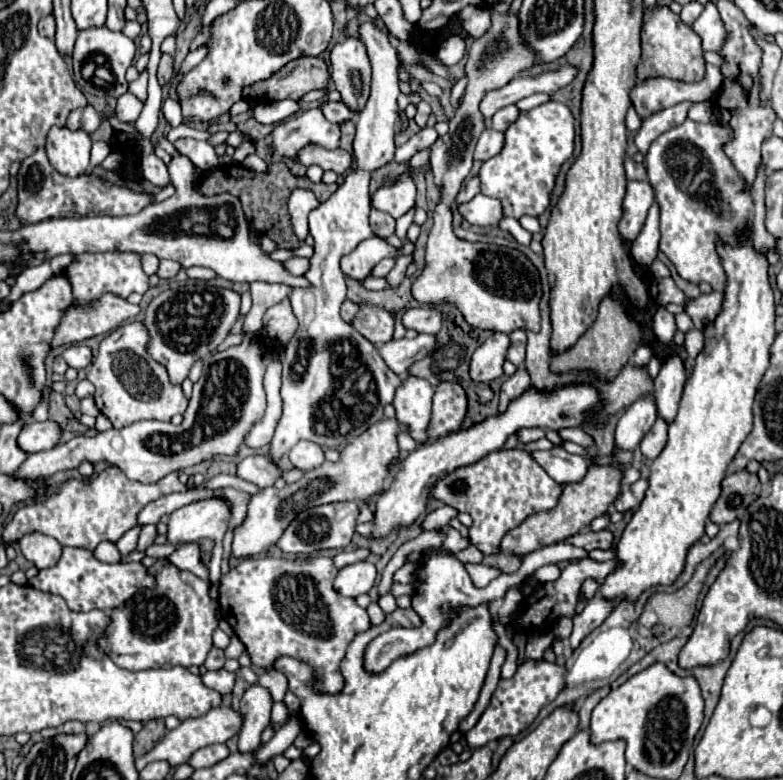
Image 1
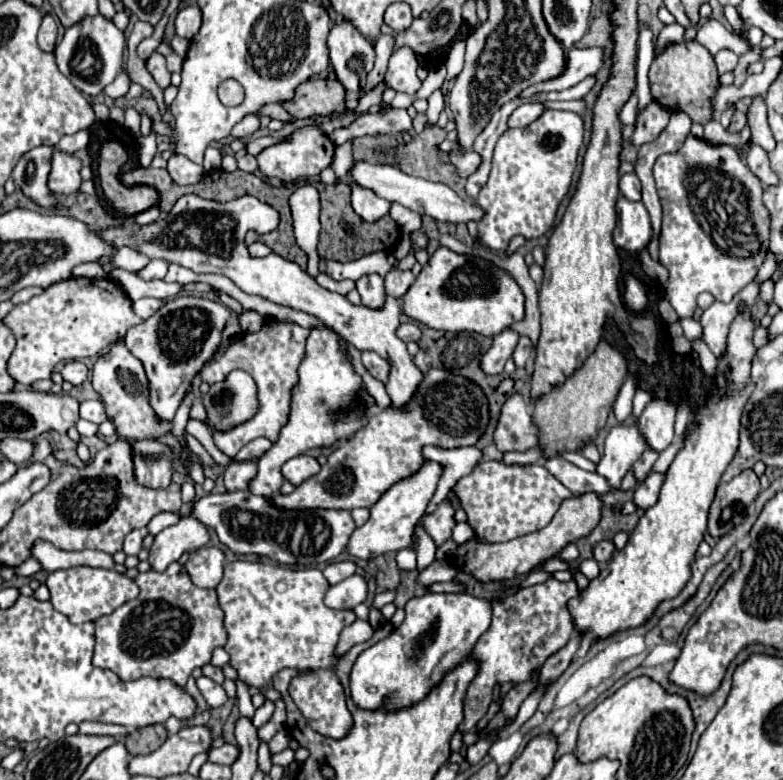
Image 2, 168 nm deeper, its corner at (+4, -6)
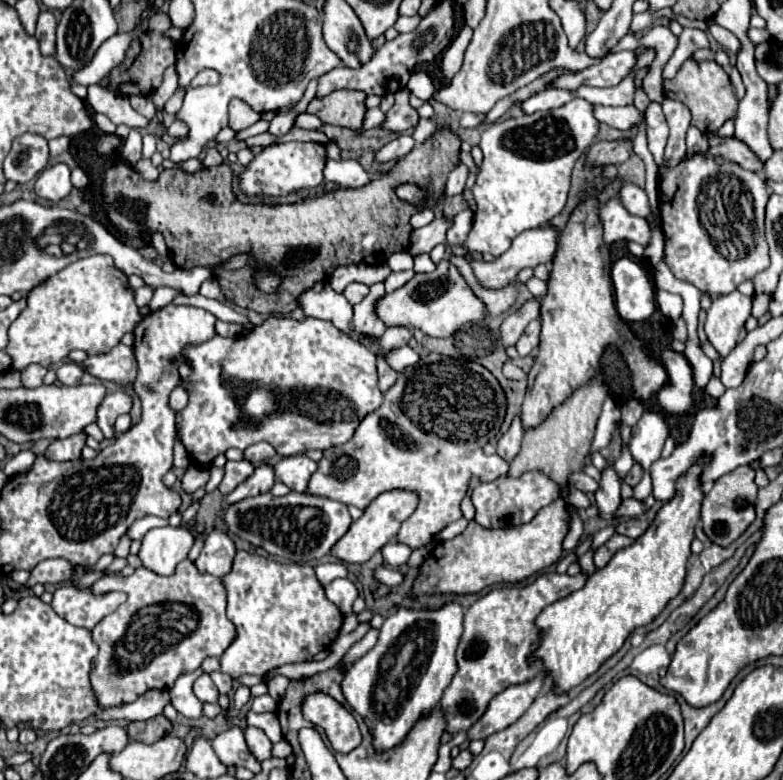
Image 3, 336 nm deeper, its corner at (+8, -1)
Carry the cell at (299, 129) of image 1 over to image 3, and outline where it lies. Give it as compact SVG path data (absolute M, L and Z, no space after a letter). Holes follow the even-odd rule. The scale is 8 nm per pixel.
M321 143L269 145L239 175L239 187L247 197L285 197L299 189L313 189L323 183L325 147Z

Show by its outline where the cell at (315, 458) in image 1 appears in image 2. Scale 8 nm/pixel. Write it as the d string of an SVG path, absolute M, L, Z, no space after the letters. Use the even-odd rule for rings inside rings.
M301 454L301 456L289 458L283 464L283 476L295 486L299 486L303 480L315 476L317 472L319 472L319 462L311 454Z

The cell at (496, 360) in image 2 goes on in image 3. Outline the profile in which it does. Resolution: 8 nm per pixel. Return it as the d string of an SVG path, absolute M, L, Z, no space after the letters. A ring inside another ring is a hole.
M533 297L533 299L529 299L529 301L525 301L523 307L519 307L517 311L513 311L513 313L507 315L507 319L505 319L503 325L501 325L501 337L503 337L505 347L517 343L517 339L523 335L525 327L527 327L533 319L539 317L539 309L541 309L539 299Z

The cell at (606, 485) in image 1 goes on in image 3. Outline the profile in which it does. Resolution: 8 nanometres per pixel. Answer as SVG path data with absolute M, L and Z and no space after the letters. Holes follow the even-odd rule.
M563 499L543 507L529 523L505 529L487 529L477 521L469 521L467 529L449 539L441 541L421 563L419 575L413 583L411 597L419 595L441 595L441 593L479 593L481 589L497 583L519 583L537 571L557 563L563 555L561 543L569 531L569 515Z

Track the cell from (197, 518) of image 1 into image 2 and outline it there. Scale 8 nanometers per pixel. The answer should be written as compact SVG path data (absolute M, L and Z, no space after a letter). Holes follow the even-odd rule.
M179 518L177 524L165 528L155 536L151 546L149 562L151 568L163 572L183 552L195 552L209 542L209 530L195 518Z

